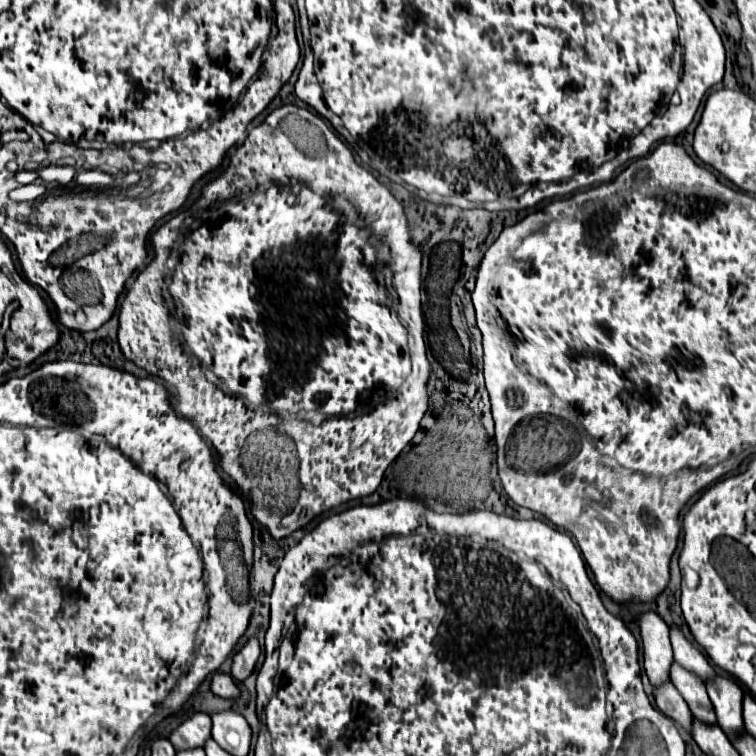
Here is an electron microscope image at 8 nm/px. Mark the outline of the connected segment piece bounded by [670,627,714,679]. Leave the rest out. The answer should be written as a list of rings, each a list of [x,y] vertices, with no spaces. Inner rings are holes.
[[[670,627],[670,641],[672,641],[672,649],[674,649],[674,659],[682,667],[690,669],[692,673],[696,673],[702,679],[714,675],[714,669],[708,663],[708,659],[702,655],[702,651],[698,647],[692,645],[692,641],[678,627]]]

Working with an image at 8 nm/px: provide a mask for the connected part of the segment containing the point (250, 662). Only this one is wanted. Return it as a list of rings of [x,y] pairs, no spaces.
[[[250,637],[232,659],[232,677],[238,679],[238,681],[244,681],[252,673],[258,657],[260,657],[258,639]]]

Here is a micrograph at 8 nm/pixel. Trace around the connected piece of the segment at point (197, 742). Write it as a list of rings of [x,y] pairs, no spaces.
[[[194,713],[190,719],[182,721],[176,731],[170,735],[170,743],[174,749],[192,749],[204,747],[206,739],[210,737],[210,717],[206,713]]]

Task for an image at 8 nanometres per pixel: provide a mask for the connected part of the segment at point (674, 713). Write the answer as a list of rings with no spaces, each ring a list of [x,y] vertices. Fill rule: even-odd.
[[[672,681],[660,683],[660,687],[654,687],[654,699],[658,709],[668,715],[670,719],[678,721],[686,731],[690,731],[690,719],[692,713],[688,709],[688,703],[682,699],[682,695],[678,693],[678,689],[674,687]]]

